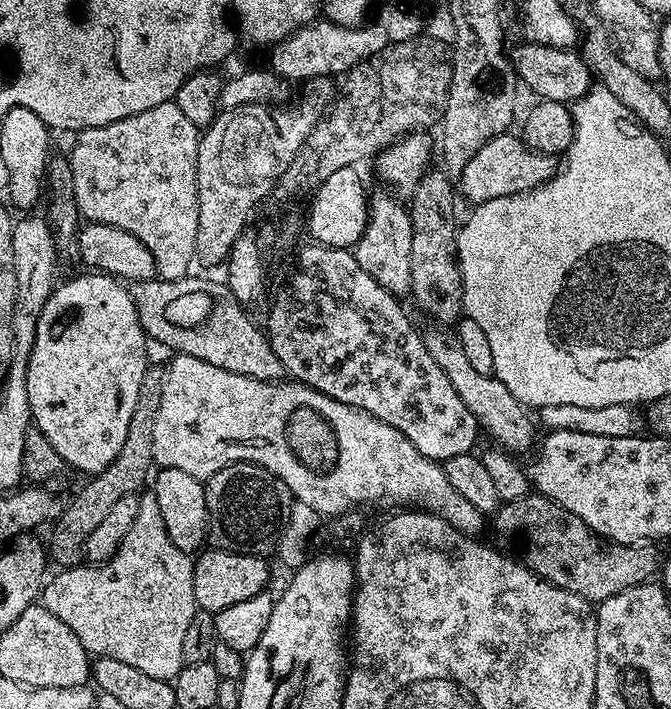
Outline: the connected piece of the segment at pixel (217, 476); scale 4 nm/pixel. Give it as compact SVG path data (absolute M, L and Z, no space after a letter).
M227 464L208 477L206 487L206 510L208 511L207 543L213 548L221 548L227 552L250 554L251 556L267 557L275 553L276 544L290 514L290 506L294 503L292 492L284 480L278 479L270 470L257 464Z

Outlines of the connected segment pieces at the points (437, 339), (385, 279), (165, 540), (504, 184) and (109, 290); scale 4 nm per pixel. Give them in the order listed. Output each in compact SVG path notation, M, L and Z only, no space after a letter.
M444 326L428 327L432 328L423 329L422 335L426 350L430 350L430 358L434 358L434 362L438 362L438 366L442 366L446 378L450 378L454 390L458 390L458 398L462 398L462 402L466 402L466 410L470 410L470 414L474 414L476 423L485 433L489 432L500 443L497 445L501 449L512 454L528 451L531 453L537 443L538 435L536 436L537 425L534 420L534 425L532 425L532 420L528 417L529 409L520 404L518 398L514 398L514 394L510 394L510 390L506 390L506 386L496 375L487 376L474 370L473 364L467 360L465 352L462 350L462 342L458 342L455 331Z
M391 191L372 192L368 209L368 225L354 245L354 255L358 266L378 282L394 297L404 298L411 293L410 282L410 242L412 241L412 217L409 209L395 200Z
M141 491L139 498L134 526L130 526L112 559L99 566L77 566L57 571L57 576L53 580L51 577L42 589L42 603L50 614L62 618L62 622L78 634L78 642L82 642L93 657L118 658L118 662L127 662L142 670L142 674L150 674L150 678L175 681L185 665L182 641L190 626L190 618L194 618L198 610L192 577L194 560L189 553L178 550L178 546L170 542L166 522L162 522L162 510L158 510L152 491Z
M512 135L496 136L486 142L486 146L482 146L482 150L478 150L478 154L474 154L474 158L470 158L470 162L466 162L463 171L458 174L459 191L469 200L469 205L485 204L494 198L529 192L531 188L542 186L556 177L558 160L555 155L540 153L525 144L519 135Z
M107 274L88 275L92 276L76 276L53 287L38 318L26 386L35 427L50 438L50 446L62 454L69 469L95 474L106 470L106 466L118 458L118 450L122 450L122 442L126 442L126 429L134 406L138 406L142 378L150 367L150 344L140 325L131 291Z

